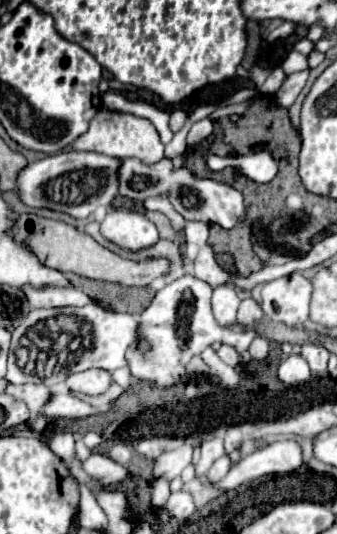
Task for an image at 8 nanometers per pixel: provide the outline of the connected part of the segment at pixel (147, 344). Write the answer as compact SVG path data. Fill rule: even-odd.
M184 275L164 289L160 289L150 305L140 313L138 319L138 341L130 345L126 351L126 363L130 369L132 379L136 381L148 381L158 389L168 389L174 387L182 381L186 381L186 365L190 363L192 357L200 355L208 345L220 341L234 345L236 351L244 351L250 347L250 341L254 339L254 333L242 333L220 327L212 315L212 305L210 305L210 295L212 289L208 283ZM186 319L186 321L184 321Z

